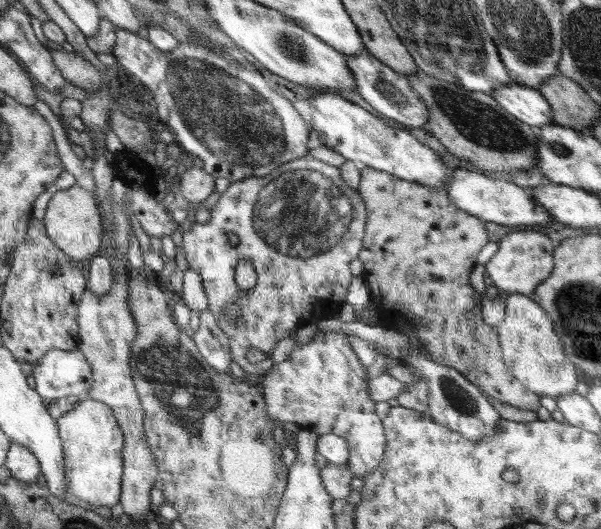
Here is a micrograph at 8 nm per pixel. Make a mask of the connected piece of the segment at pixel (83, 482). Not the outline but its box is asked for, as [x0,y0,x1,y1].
[57,397,124,507]

